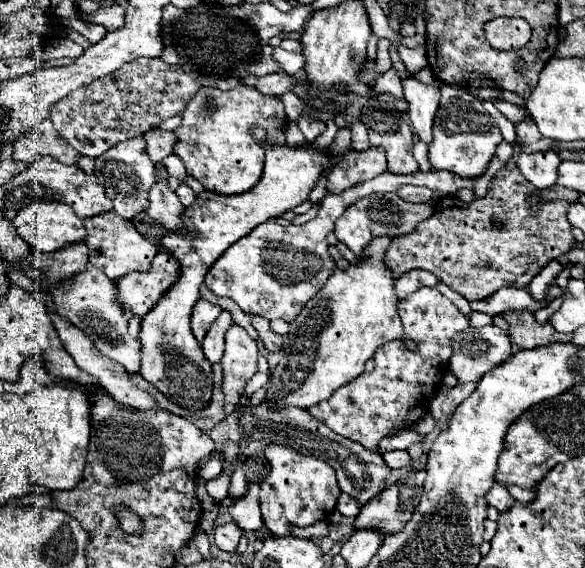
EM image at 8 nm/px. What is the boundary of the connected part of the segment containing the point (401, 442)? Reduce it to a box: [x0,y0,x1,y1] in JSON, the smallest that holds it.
[378,430,424,454]

